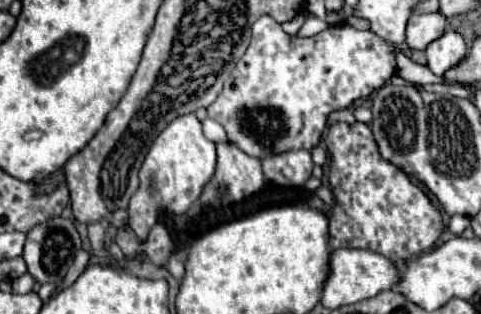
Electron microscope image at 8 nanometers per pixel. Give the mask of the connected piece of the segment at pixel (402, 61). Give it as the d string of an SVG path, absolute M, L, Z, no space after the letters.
M395 48L395 62L397 62L397 74L401 78L405 78L407 82L413 82L413 84L460 85L459 83L449 83L439 76L433 76L433 72L429 72L427 66L411 62L399 48Z

